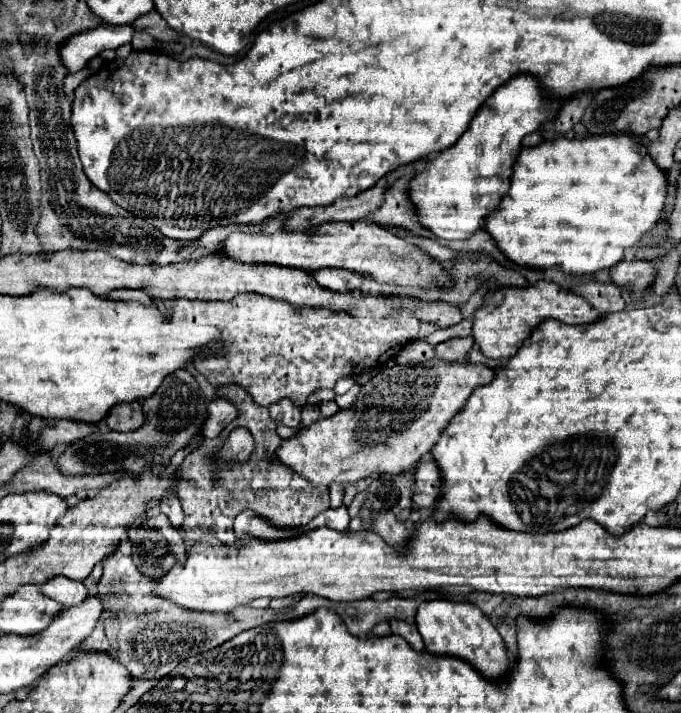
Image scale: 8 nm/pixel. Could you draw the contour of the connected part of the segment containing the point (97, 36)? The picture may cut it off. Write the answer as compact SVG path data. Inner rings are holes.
M100 25L92 31L80 33L70 37L62 47L60 47L60 59L62 65L70 71L76 73L92 61L92 57L100 55L106 49L118 49L120 45L126 45L132 41L134 35L134 25Z

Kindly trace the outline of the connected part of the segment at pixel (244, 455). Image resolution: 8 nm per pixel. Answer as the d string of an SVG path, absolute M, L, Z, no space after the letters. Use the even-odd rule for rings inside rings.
M234 429L220 451L220 459L244 463L248 461L252 449L254 449L254 439L248 433L248 429Z

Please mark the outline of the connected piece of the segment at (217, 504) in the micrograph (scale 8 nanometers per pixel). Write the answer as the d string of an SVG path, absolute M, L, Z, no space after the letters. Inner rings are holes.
M200 447L194 453L190 453L180 465L184 479L178 483L176 497L184 507L184 527L188 529L200 529L204 533L230 531L236 515L244 509L254 511L258 517L264 517L274 527L294 529L306 525L324 509L328 509L328 491L312 487L310 481L304 481L300 475L296 475L292 469L284 465L272 465L268 457L258 457L256 461L248 461L240 467L232 463L230 477L226 477L224 481L212 481L210 471L202 465L206 453L208 451Z

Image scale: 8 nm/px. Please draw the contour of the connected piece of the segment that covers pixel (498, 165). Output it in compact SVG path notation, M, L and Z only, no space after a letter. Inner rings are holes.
M518 75L496 89L488 101L484 101L482 109L472 119L466 133L450 147L428 159L424 169L418 171L408 183L408 199L412 201L418 221L424 229L432 231L440 239L468 239L472 233L484 227L486 215L494 211L500 199L506 195L510 185L512 165L522 147L522 137L536 131L548 117L552 107L560 107L562 103L546 101L538 79L532 75ZM500 175L504 187L496 193L480 195L476 187L476 179L496 177Z

